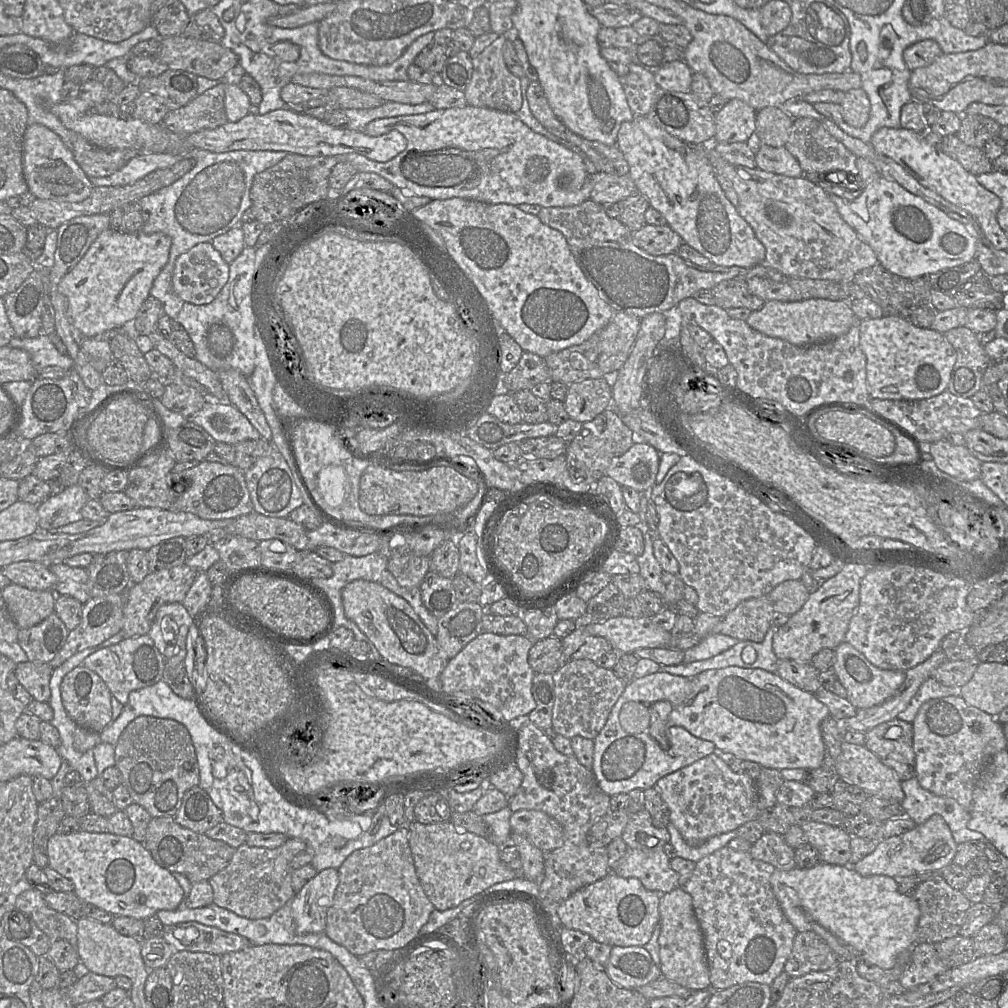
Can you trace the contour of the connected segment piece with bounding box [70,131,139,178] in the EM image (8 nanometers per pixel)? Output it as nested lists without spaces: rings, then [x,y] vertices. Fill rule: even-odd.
[[[73,131],[70,141],[75,161],[89,178],[109,176],[139,155],[137,151],[131,149],[99,148]]]

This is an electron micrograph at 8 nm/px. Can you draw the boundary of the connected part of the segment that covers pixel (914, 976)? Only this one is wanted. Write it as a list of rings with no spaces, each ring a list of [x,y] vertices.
[[[914,944],[910,961],[899,981],[904,990],[912,990],[945,973],[949,968],[939,958],[934,944]]]

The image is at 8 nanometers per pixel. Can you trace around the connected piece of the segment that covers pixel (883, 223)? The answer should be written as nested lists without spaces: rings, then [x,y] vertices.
[[[872,178],[854,199],[828,195],[842,219],[874,250],[878,262],[896,275],[918,278],[976,259],[976,240],[966,225],[894,180]]]

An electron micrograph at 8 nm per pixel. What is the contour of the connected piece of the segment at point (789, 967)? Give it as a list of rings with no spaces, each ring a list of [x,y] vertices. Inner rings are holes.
[[[798,932],[784,972],[790,978],[796,978],[810,972],[826,971],[839,961],[839,956],[816,933]]]

